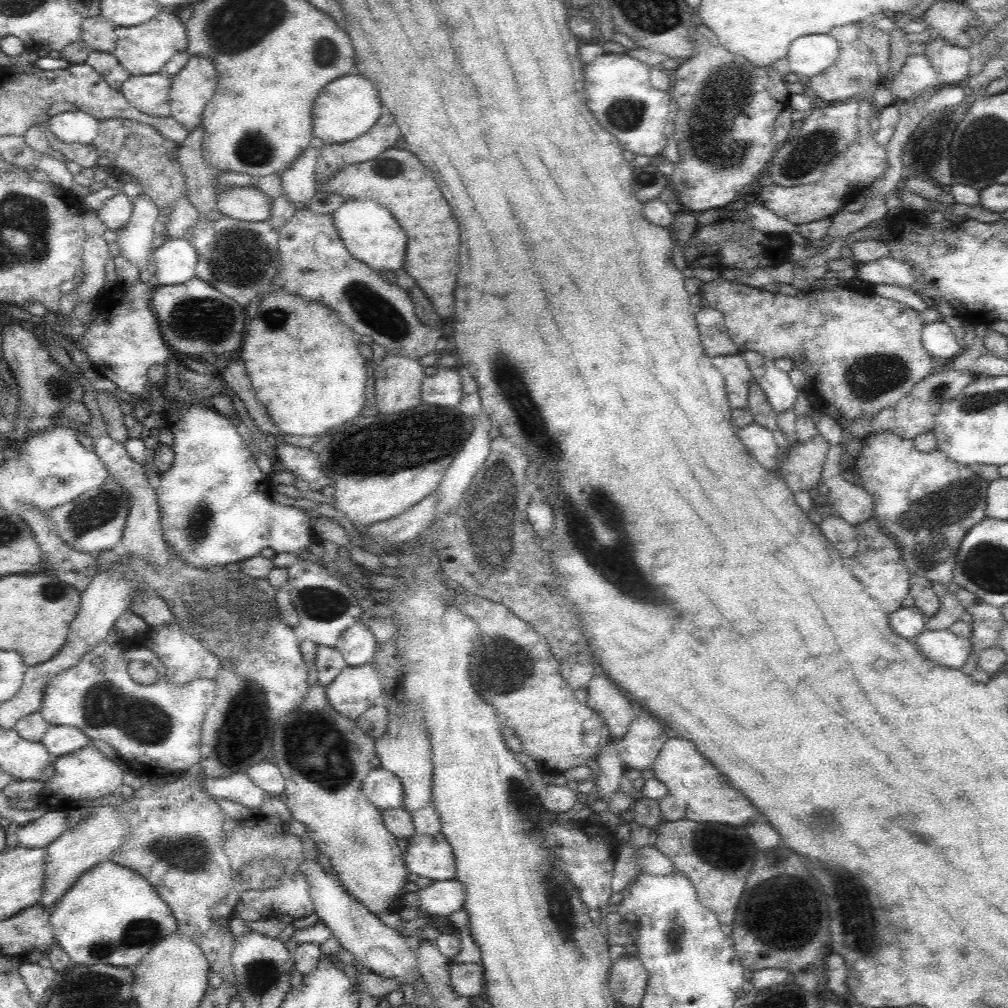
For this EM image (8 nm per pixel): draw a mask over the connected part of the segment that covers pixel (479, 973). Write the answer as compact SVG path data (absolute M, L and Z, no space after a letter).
M452 960L450 987L456 995L472 997L484 991L484 971L481 963L458 963Z

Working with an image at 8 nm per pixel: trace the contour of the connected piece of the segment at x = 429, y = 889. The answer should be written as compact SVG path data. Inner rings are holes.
M456 877L448 880L434 881L432 884L420 888L417 894L417 900L426 912L430 915L437 914L444 917L453 912L464 908L466 900L466 891L464 884L456 880Z

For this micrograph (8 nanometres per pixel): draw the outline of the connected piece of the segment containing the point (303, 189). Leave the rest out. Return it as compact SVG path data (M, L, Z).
M305 148L296 160L281 172L284 195L294 204L296 212L309 207L319 190L315 166L320 153L319 148Z

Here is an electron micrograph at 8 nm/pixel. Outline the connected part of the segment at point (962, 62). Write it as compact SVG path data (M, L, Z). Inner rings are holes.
M939 36L926 46L925 55L937 70L942 85L966 84L970 76L971 47L950 44Z

